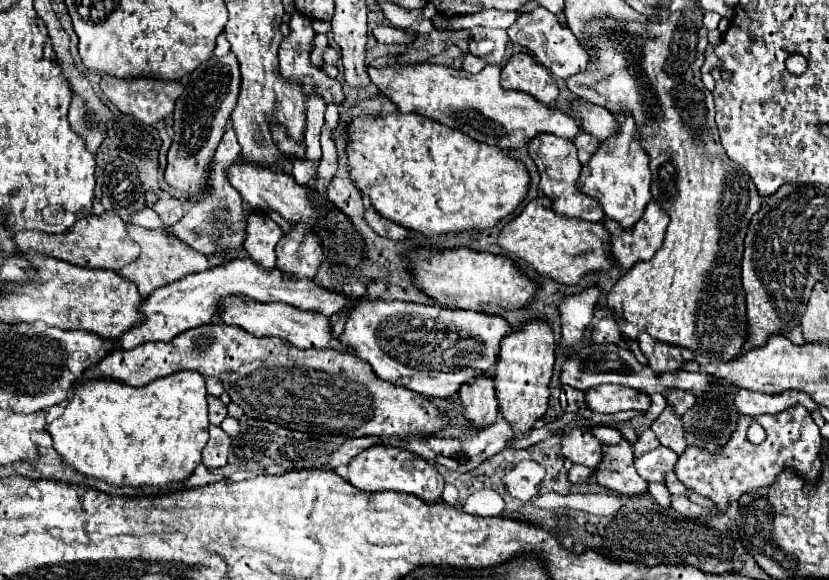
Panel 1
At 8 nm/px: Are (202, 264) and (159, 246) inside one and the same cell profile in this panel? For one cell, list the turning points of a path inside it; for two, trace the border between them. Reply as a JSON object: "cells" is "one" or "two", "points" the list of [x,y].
{"cells":"one","points":[[181,250]]}

